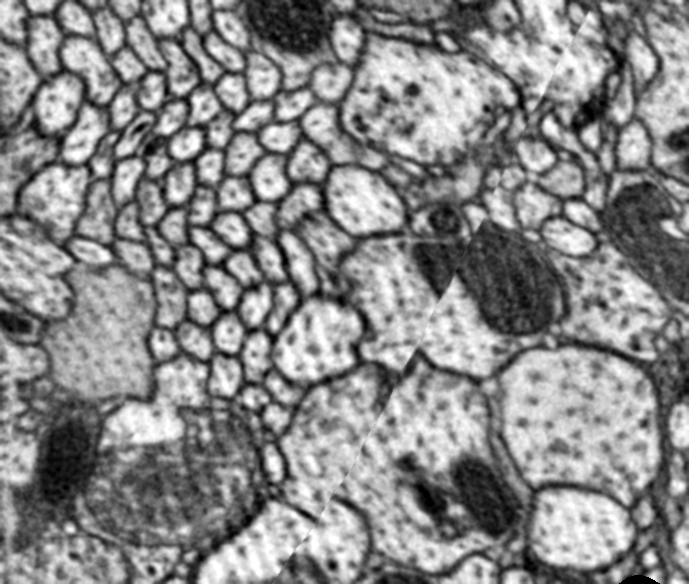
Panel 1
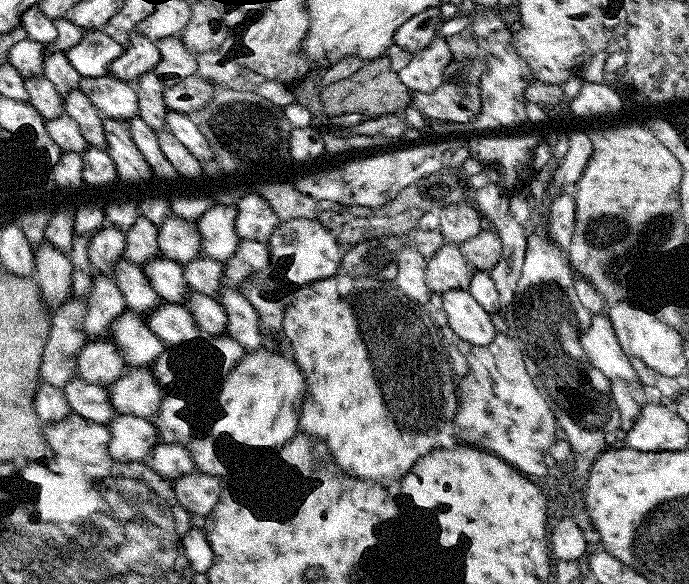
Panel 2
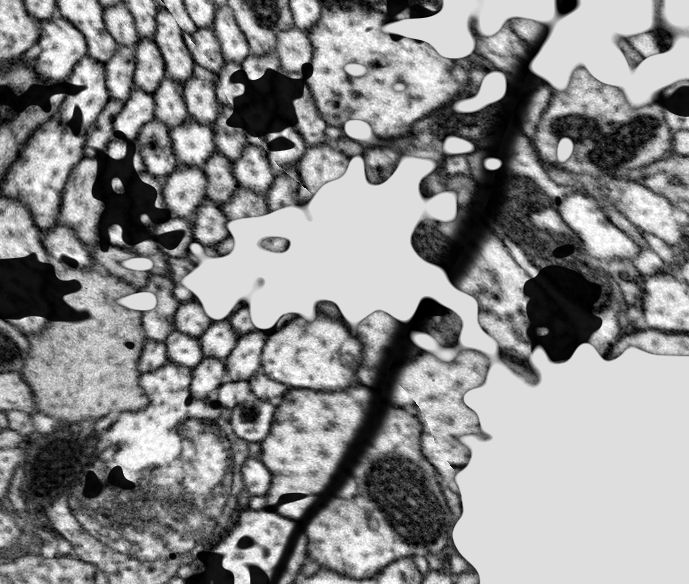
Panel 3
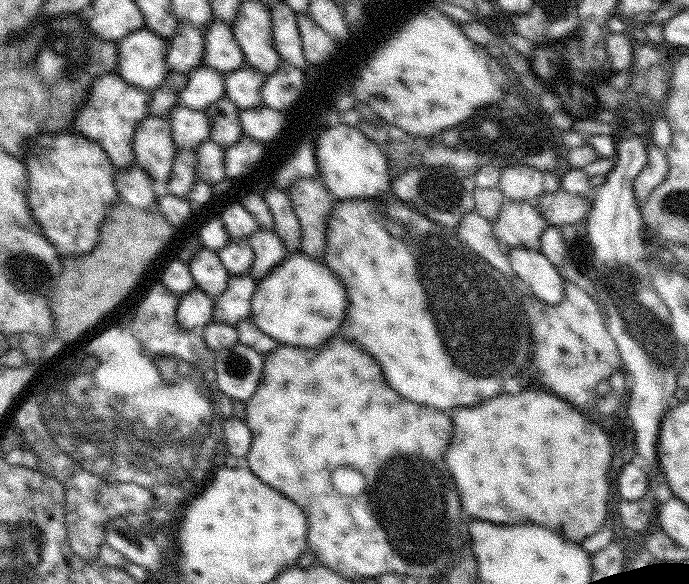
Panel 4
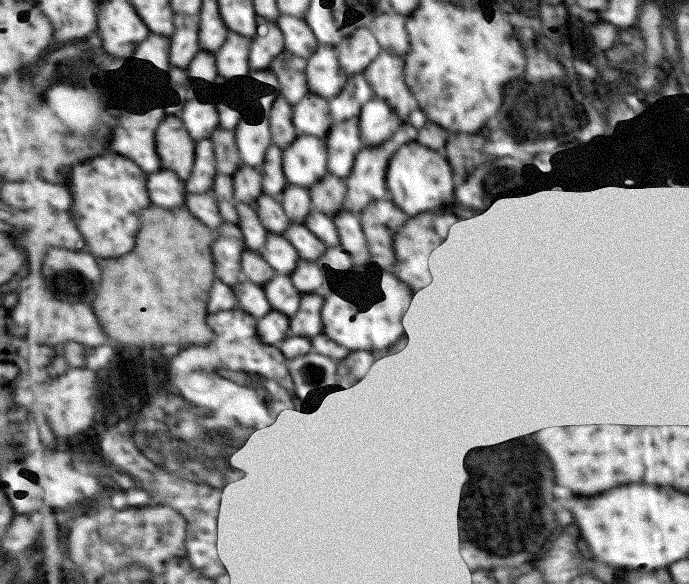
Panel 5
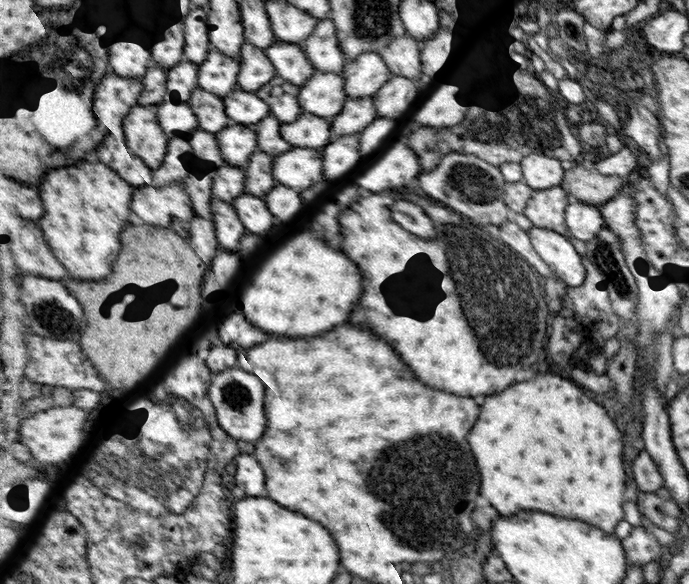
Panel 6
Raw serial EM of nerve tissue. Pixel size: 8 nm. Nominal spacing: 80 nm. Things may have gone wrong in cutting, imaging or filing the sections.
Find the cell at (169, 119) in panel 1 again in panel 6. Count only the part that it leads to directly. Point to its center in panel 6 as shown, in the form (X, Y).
(219, 77)

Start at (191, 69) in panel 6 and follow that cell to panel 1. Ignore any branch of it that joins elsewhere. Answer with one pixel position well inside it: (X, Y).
(132, 136)

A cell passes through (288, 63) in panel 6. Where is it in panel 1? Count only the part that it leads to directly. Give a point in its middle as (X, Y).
(232, 88)

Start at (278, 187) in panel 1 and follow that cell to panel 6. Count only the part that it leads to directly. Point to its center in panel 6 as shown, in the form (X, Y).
(343, 155)

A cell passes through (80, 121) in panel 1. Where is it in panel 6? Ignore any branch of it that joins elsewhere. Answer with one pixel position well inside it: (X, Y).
(132, 56)

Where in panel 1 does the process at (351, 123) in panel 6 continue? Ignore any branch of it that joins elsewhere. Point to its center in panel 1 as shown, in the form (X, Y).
(278, 138)

